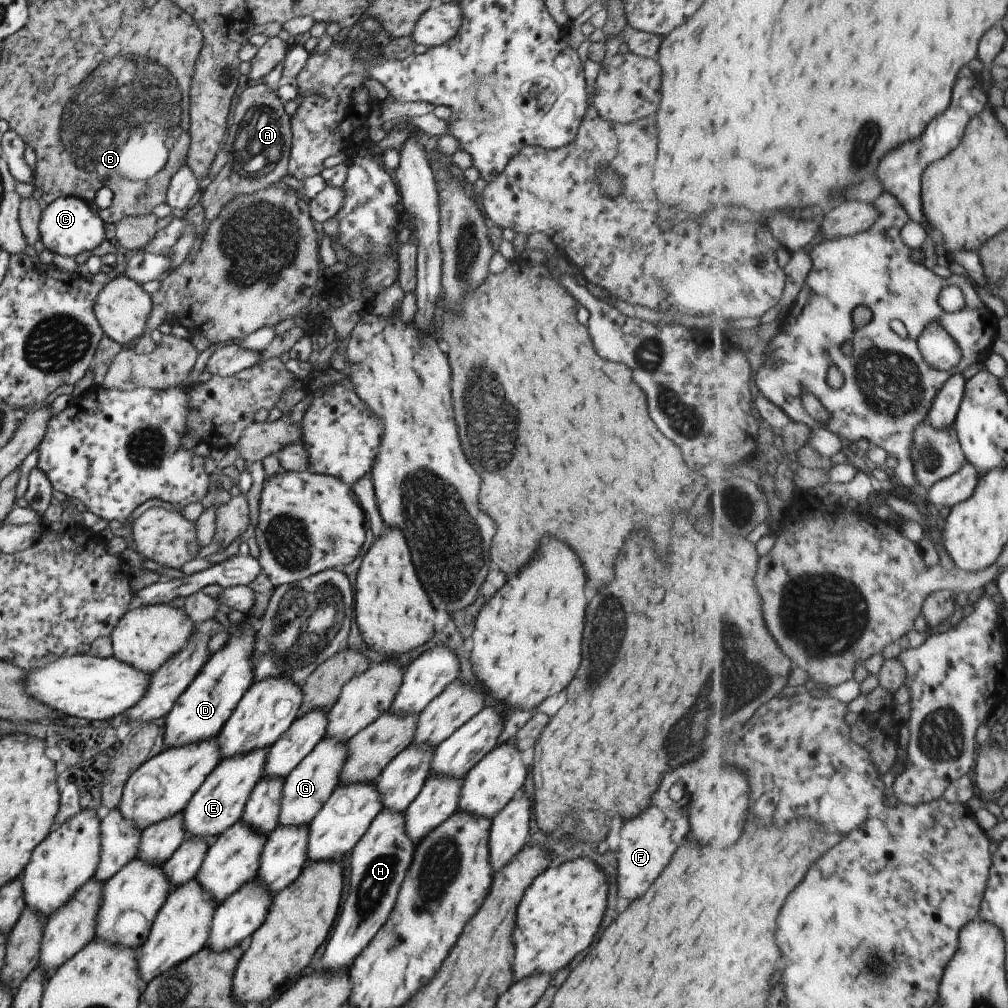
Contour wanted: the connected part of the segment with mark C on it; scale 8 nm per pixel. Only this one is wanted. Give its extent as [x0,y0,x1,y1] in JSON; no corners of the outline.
[38,197,103,257]

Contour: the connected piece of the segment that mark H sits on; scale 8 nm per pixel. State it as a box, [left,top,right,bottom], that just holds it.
[321,809,414,972]

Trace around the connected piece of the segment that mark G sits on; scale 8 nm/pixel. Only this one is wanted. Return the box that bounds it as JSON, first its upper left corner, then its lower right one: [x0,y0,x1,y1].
[278,737,346,827]

